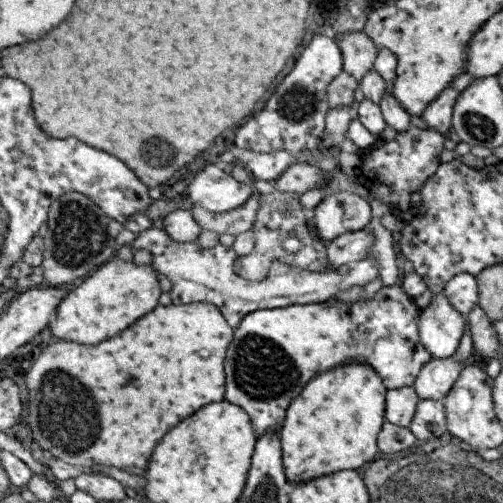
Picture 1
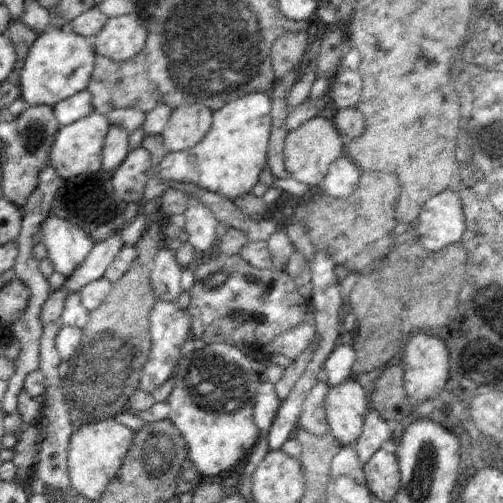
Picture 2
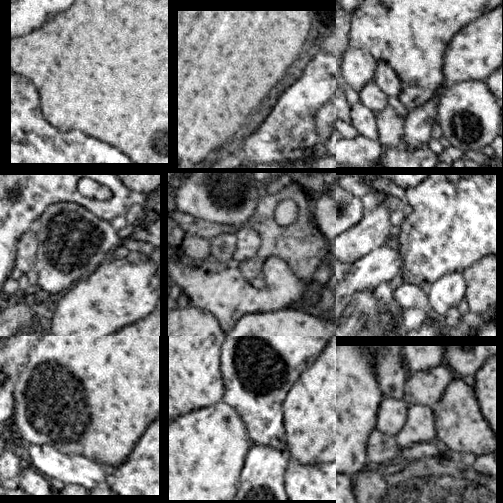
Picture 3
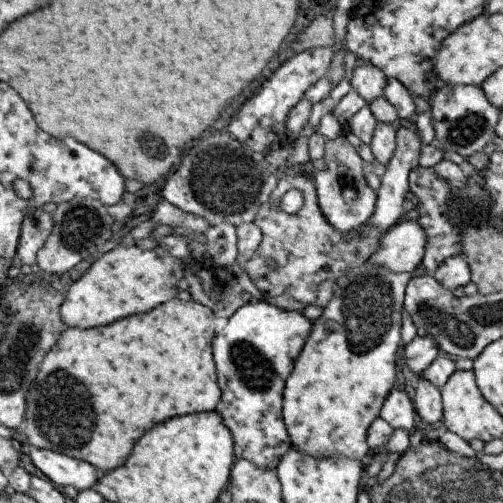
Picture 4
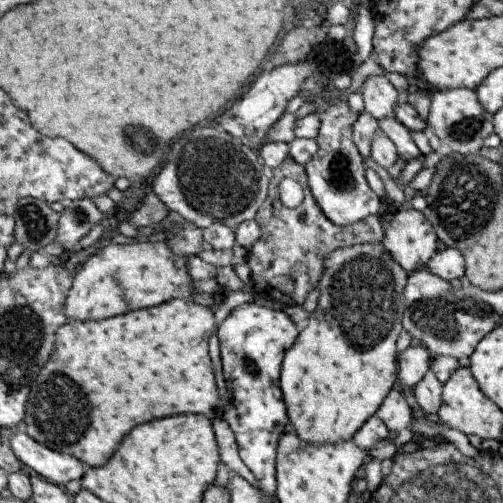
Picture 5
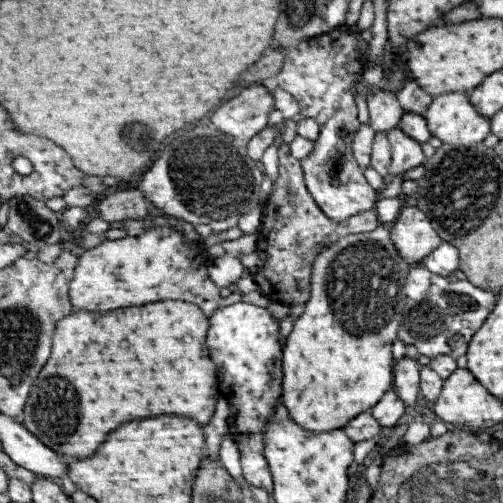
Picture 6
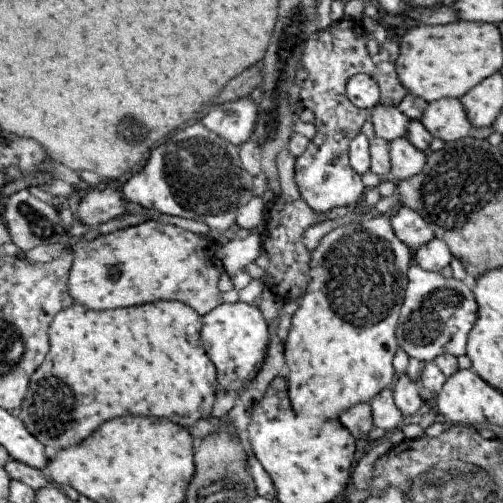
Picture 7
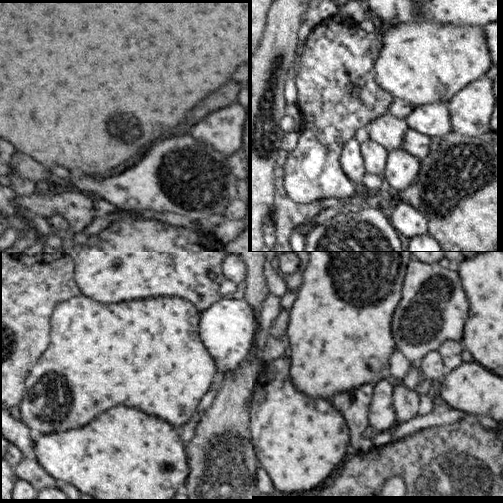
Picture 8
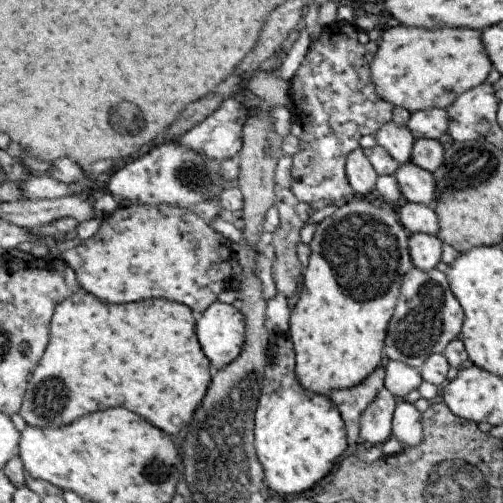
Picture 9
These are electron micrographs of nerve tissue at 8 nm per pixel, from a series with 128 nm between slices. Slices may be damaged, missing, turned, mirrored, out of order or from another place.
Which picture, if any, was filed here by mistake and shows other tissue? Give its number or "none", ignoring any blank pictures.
2

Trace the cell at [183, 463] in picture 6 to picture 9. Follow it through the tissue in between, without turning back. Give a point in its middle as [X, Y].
[116, 458]

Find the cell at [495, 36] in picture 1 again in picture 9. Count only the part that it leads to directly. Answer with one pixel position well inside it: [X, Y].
[422, 70]

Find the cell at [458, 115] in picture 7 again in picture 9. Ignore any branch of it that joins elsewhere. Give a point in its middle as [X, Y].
[431, 124]

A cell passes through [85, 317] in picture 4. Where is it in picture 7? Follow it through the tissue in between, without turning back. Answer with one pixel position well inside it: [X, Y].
[156, 262]

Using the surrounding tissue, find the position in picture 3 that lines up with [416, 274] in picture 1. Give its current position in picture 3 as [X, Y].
[408, 281]

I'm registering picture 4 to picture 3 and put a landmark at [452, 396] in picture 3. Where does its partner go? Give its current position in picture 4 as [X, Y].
[460, 385]

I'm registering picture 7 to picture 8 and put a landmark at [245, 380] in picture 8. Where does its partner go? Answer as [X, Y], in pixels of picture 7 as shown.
[244, 384]

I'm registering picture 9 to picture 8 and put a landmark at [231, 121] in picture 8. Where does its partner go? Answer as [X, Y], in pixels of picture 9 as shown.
[235, 118]

